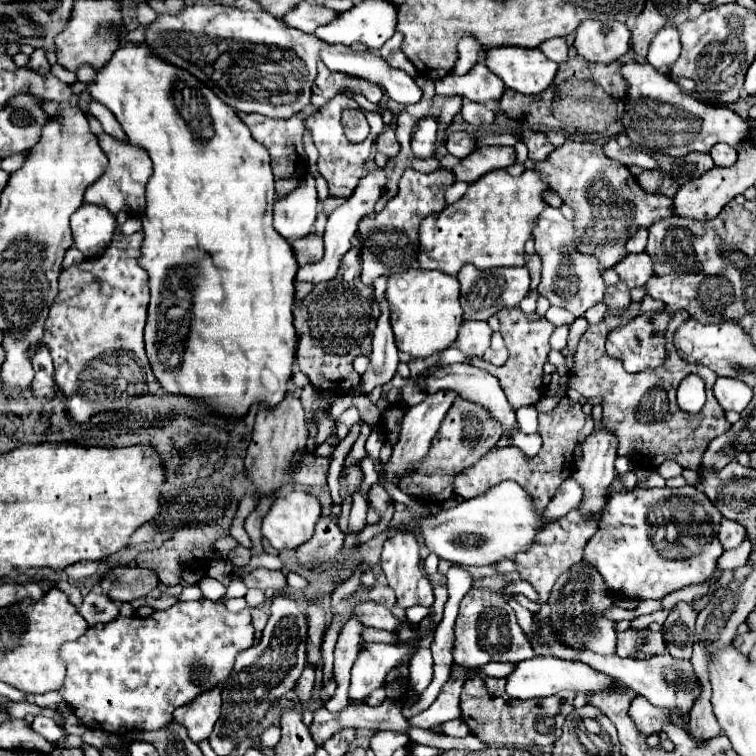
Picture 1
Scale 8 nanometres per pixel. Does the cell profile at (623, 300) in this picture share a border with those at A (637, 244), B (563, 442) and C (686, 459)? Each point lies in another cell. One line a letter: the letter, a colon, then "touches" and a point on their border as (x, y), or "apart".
A: apart
B: apart
C: touches (621, 315)

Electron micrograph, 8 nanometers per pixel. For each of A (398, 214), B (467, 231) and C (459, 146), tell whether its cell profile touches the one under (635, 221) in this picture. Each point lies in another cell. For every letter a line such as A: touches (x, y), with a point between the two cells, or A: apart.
A: apart
B: touches (541, 179)
C: apart

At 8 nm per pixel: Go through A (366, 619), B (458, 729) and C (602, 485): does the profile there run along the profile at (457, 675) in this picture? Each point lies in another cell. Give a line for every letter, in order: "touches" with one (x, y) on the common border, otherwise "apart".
A: apart
B: touches (450, 720)
C: apart

